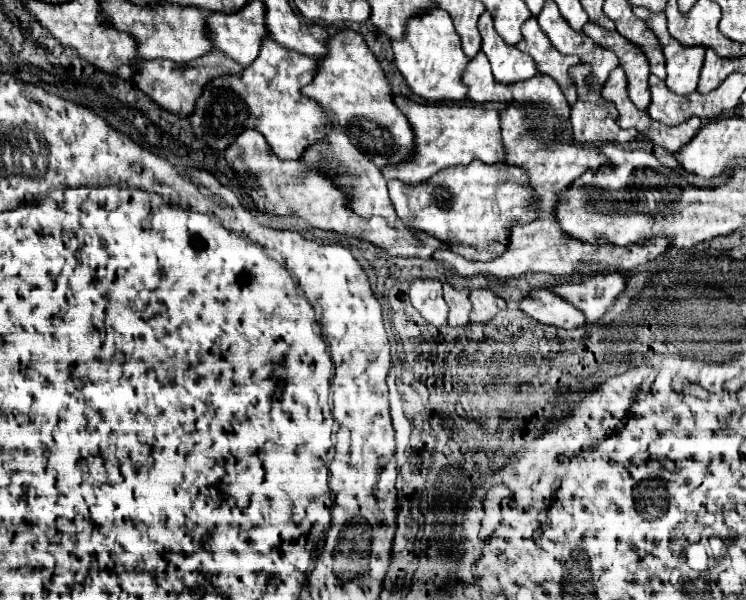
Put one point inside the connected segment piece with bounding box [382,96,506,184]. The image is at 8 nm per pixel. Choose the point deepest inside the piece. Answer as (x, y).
(446, 136)

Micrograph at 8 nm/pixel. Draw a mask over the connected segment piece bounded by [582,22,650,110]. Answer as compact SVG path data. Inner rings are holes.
M588 22L582 30L596 44L612 50L618 56L620 66L624 68L626 78L628 78L628 94L630 94L632 102L636 104L636 108L646 110L650 104L650 88L648 88L650 66L648 66L646 54L636 44L632 44L630 40L620 36L616 30L606 30L592 22Z

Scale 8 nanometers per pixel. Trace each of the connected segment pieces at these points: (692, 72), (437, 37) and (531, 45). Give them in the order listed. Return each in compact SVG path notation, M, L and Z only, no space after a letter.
M648 14L646 24L656 32L662 42L662 50L666 56L666 86L676 94L692 94L698 86L700 68L704 64L704 46L688 48L682 46L676 38L670 36L666 28L666 14Z
M430 8L420 12L418 16L412 16L408 20L404 38L392 40L392 50L394 62L414 94L430 102L460 102L466 98L466 86L460 82L460 76L470 58L460 48L460 36L456 34L448 12L440 8Z
M532 16L528 22L524 22L522 40L516 44L516 48L530 54L534 58L536 66L540 68L540 72L552 76L560 84L570 106L576 104L576 86L568 74L568 68L574 64L580 64L580 58L560 54L552 46L550 38L540 30L536 16Z

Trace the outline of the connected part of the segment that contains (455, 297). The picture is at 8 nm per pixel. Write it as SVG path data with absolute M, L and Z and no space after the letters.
M444 284L444 300L448 304L448 324L450 326L464 326L468 324L468 312L472 308L468 300L468 290L456 290L450 284Z

